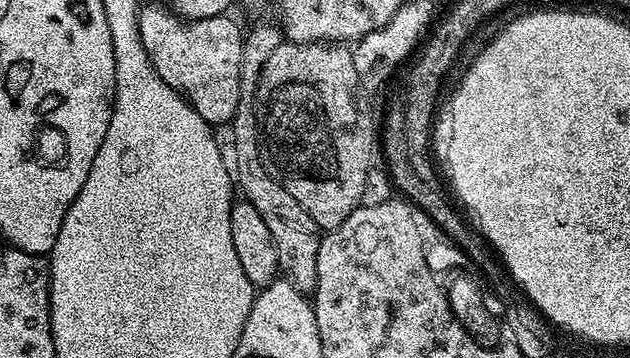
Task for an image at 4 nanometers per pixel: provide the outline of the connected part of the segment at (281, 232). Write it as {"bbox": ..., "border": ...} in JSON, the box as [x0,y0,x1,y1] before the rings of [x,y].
{"bbox":[229,24,323,294],"border":[[[259,24],[252,32],[248,31],[243,38],[243,61],[241,62],[241,90],[239,91],[239,101],[237,102],[237,110],[235,116],[231,119],[229,131],[231,131],[231,140],[235,143],[235,164],[233,160],[233,174],[236,183],[243,190],[242,195],[251,205],[255,206],[261,218],[265,221],[265,226],[269,229],[269,234],[273,237],[274,245],[277,246],[278,262],[280,271],[289,279],[289,281],[297,286],[300,292],[304,294],[312,293],[316,286],[317,278],[317,253],[320,249],[320,242],[323,234],[321,229],[313,222],[313,218],[309,217],[305,208],[291,195],[289,190],[285,190],[283,186],[272,175],[268,173],[267,168],[263,164],[263,159],[259,153],[259,119],[255,113],[255,95],[257,94],[257,86],[261,78],[261,70],[265,66],[265,62],[269,62],[270,55],[273,50],[277,50],[277,46],[281,46],[285,42],[283,34],[276,25]]]}

